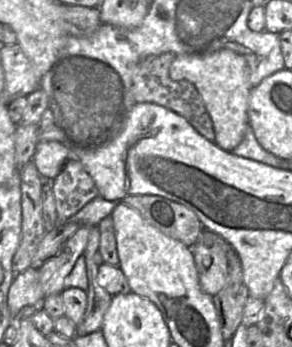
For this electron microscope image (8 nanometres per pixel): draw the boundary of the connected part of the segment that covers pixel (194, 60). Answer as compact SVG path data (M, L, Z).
M221 49L206 56L178 54L169 68L169 76L176 81L186 80L199 92L212 119L215 143L232 152L243 140L250 125L248 105L251 89L250 70L246 59L229 49Z

